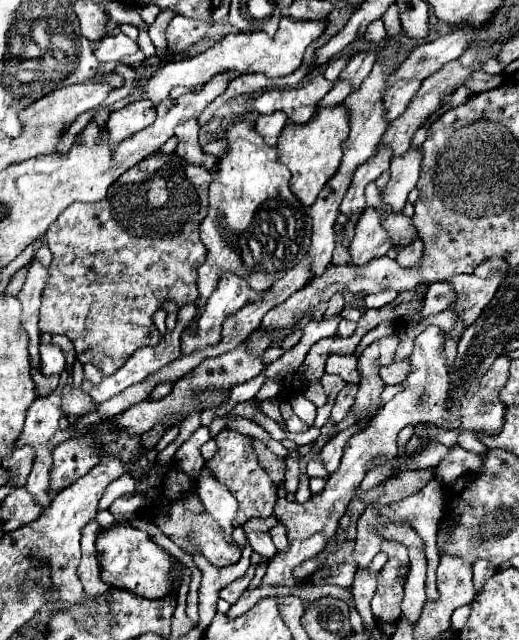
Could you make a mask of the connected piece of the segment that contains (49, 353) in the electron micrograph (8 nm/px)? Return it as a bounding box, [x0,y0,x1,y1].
[40,341,66,375]

